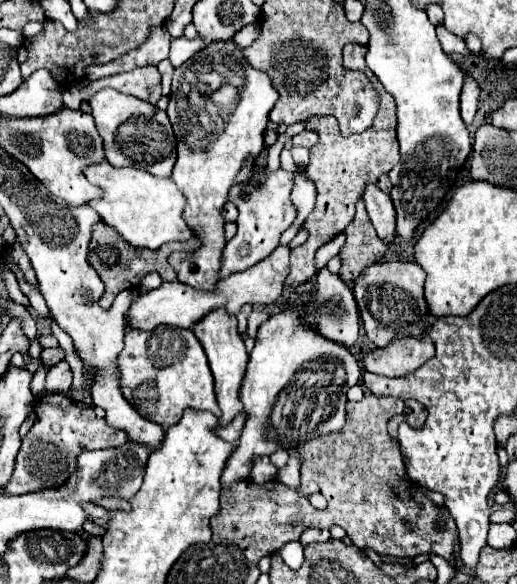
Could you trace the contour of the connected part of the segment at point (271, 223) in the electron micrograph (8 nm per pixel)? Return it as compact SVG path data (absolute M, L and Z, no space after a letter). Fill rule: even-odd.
M255 166L253 168L253 180L249 184L239 184L231 188L229 200L237 202L239 208L239 218L237 218L237 234L227 242L225 252L223 252L223 268L221 268L221 276L229 276L235 272L243 272L251 266L255 266L257 262L261 262L263 258L267 258L277 246L279 246L279 238L281 234L293 224L295 220L295 208L289 200L293 188L293 174L285 172L285 170L277 170L275 174L265 178L265 168ZM263 182L263 186L257 190L255 184ZM241 190L249 190L251 198L247 198L245 202L241 202L239 194Z

